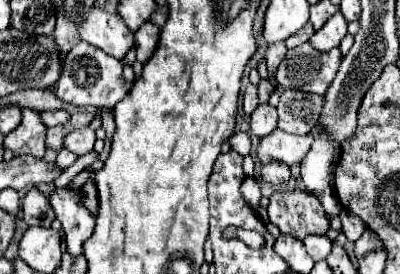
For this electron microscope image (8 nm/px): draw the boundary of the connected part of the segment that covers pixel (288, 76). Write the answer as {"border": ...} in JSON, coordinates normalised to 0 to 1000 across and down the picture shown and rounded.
{"border":[[[755,161],[720,182],[715,212],[690,255],[690,299],[700,321],[785,336],[810,350],[850,248],[850,226],[855,204],[845,175],[805,197],[775,161]]]}

